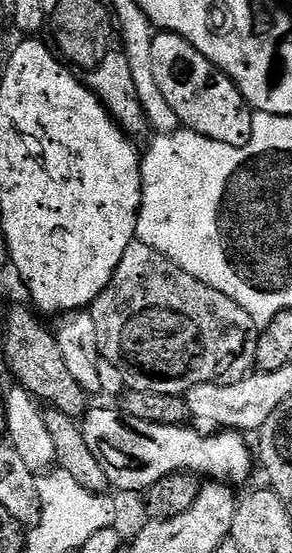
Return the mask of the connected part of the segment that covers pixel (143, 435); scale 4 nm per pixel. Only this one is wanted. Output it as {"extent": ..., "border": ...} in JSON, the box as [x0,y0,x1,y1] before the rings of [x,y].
{"extent":[80,407,256,494],"border":[[[114,407],[91,408],[80,424],[88,448],[96,455],[100,467],[104,467],[111,486],[126,493],[145,494],[147,489],[160,483],[160,479],[183,471],[239,487],[256,469],[255,454],[238,431],[218,431],[215,437],[205,437],[186,425],[157,425],[125,417]]]}

